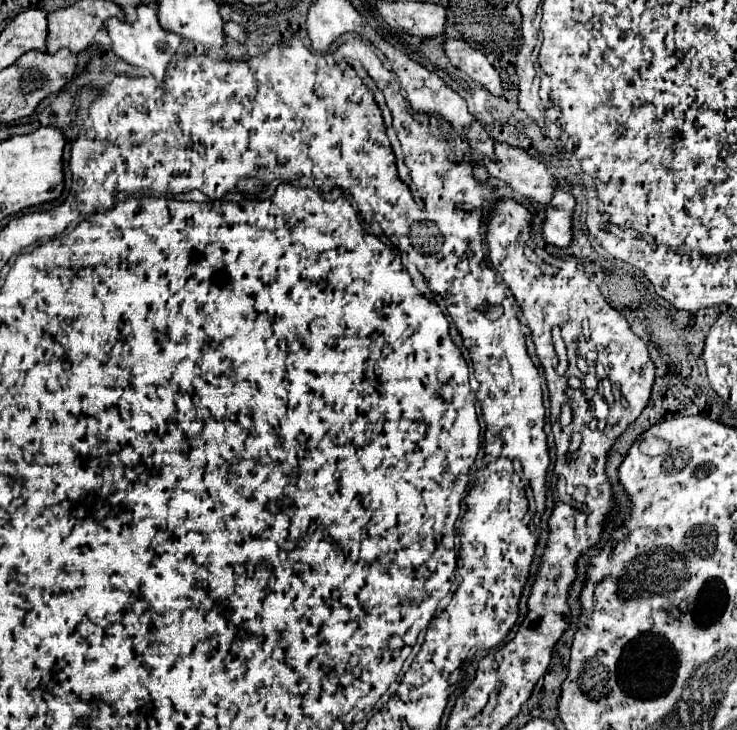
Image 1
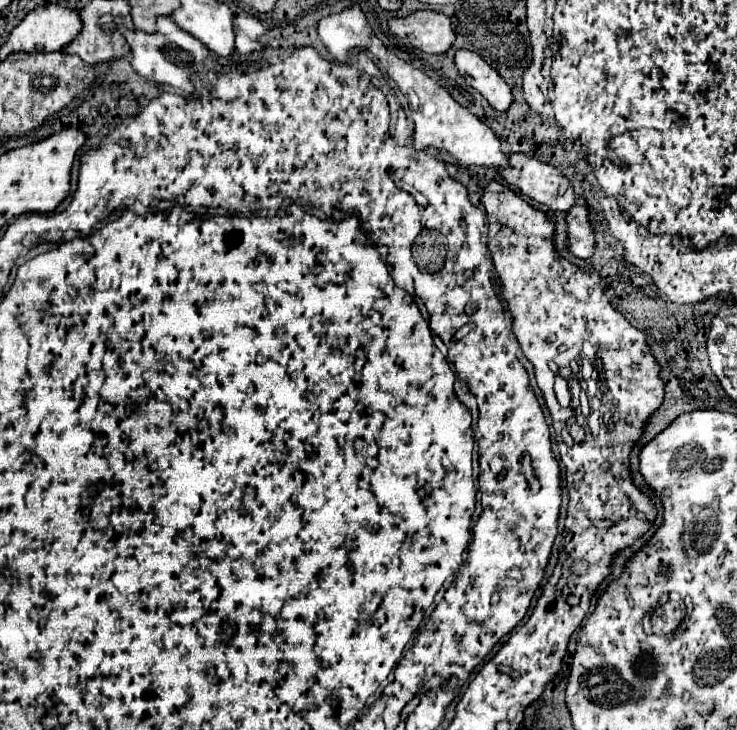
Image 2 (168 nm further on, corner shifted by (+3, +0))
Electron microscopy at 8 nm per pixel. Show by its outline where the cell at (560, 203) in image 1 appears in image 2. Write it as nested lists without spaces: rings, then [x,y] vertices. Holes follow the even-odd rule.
[[[574,205],[566,213],[566,229],[568,229],[568,251],[580,259],[586,259],[594,251],[594,233],[588,223],[588,209],[584,205]]]

